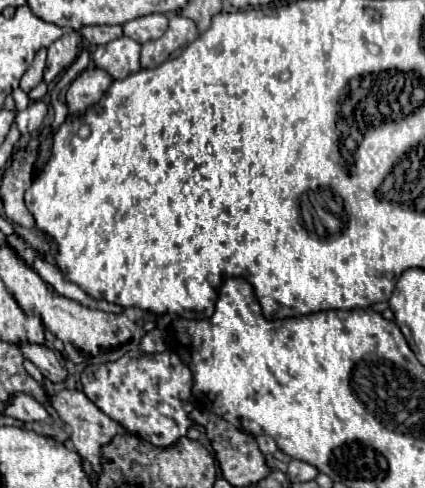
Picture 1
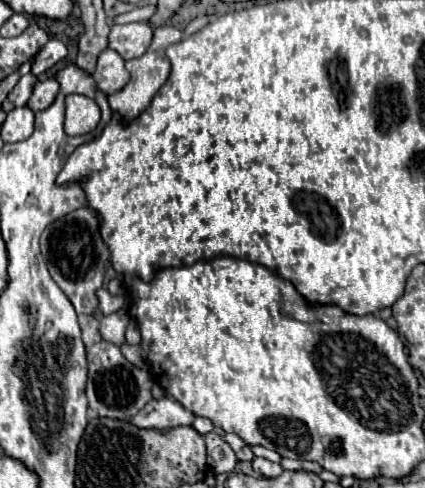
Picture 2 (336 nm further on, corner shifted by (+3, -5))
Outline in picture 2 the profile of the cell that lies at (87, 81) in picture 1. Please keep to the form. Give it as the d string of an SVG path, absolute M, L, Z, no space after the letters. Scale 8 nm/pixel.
M43 79L43 81L37 81L33 85L33 91L31 91L31 97L27 101L27 107L31 111L41 111L45 107L49 107L53 103L53 99L57 97L57 91L59 91L59 83L55 79Z

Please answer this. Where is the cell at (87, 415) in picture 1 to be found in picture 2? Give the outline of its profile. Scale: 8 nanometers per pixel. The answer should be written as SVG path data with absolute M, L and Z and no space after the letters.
M165 395L161 399L151 399L135 417L133 423L137 427L177 427L177 425L193 425L195 415L187 411L179 401Z

